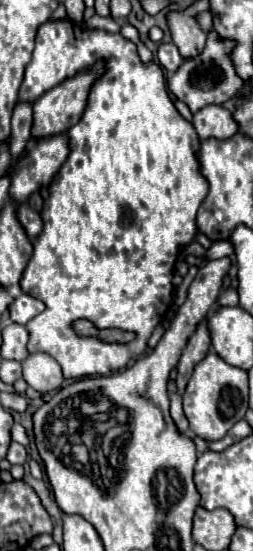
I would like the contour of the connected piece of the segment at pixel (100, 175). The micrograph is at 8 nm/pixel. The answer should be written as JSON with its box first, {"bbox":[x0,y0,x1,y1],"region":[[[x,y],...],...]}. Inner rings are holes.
{"bbox":[18,18,208,380],"region":[[[70,18],[44,22],[36,32],[32,60],[26,66],[18,100],[34,102],[48,88],[62,84],[82,70],[90,70],[96,62],[104,62],[104,74],[92,84],[82,118],[66,132],[70,154],[50,184],[50,196],[40,214],[44,226],[34,240],[32,258],[20,280],[22,292],[46,304],[46,310],[26,324],[30,332],[28,352],[50,354],[60,364],[66,380],[108,376],[146,352],[150,334],[172,302],[172,274],[178,250],[194,240],[198,230],[196,212],[208,194],[208,182],[200,176],[200,162],[196,160],[200,138],[192,124],[174,108],[162,68],[156,62],[144,64],[136,52],[136,44],[120,34],[88,30]],[[78,318],[86,318],[98,328],[136,332],[136,340],[120,346],[104,344],[96,338],[80,338],[72,332],[72,322]]]}

